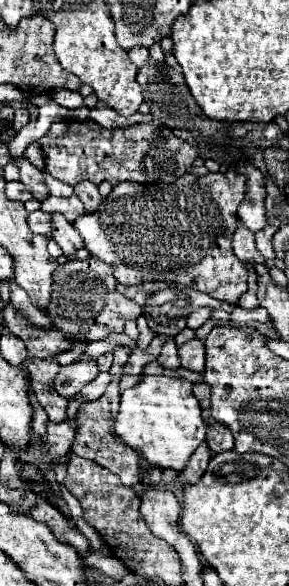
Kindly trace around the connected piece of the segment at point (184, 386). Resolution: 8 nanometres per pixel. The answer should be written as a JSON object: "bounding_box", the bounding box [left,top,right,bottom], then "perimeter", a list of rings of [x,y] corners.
{"bounding_box":[115,375,205,471],"perimeter":[[[151,375],[121,393],[115,433],[127,447],[141,453],[147,463],[159,469],[183,471],[189,457],[205,439],[205,429],[199,401],[193,395],[193,383],[187,379]]]}

